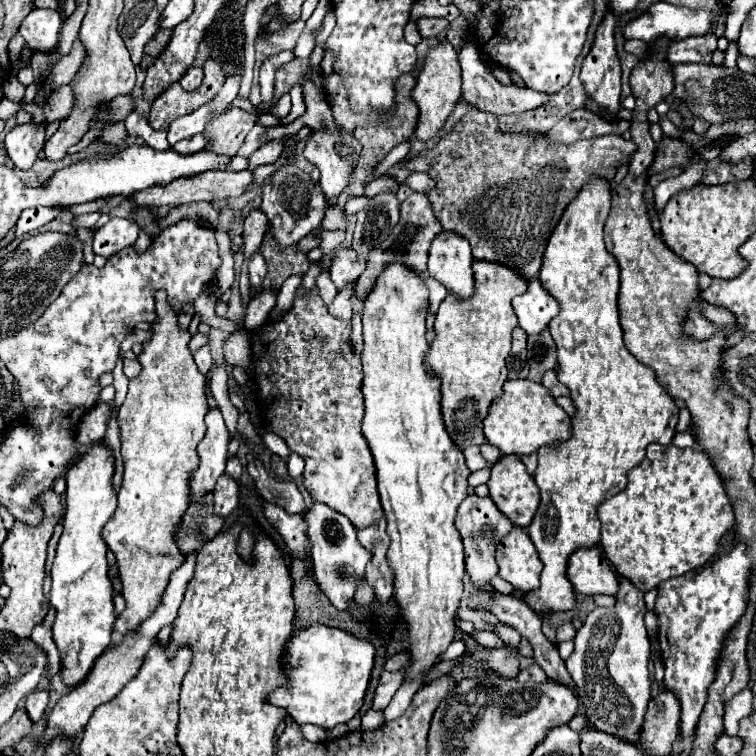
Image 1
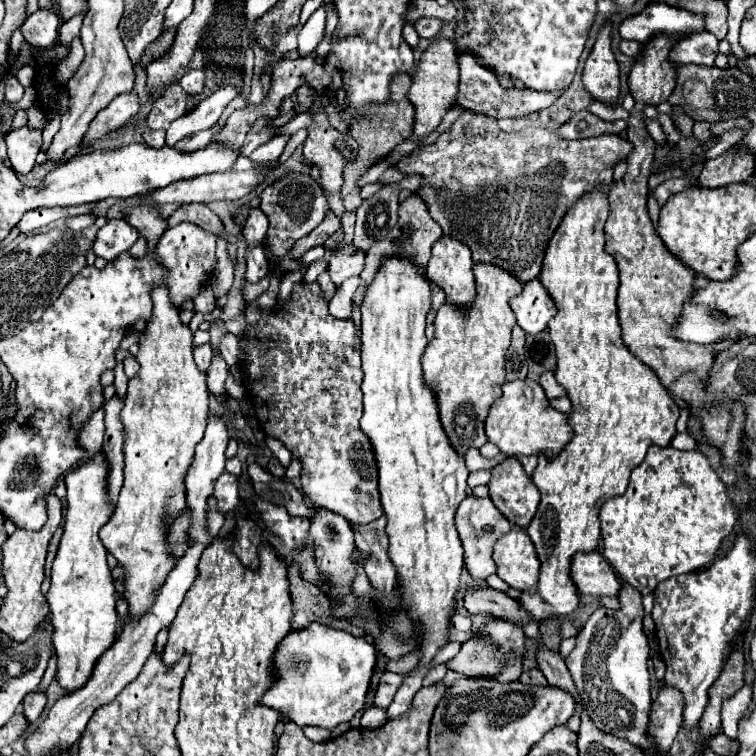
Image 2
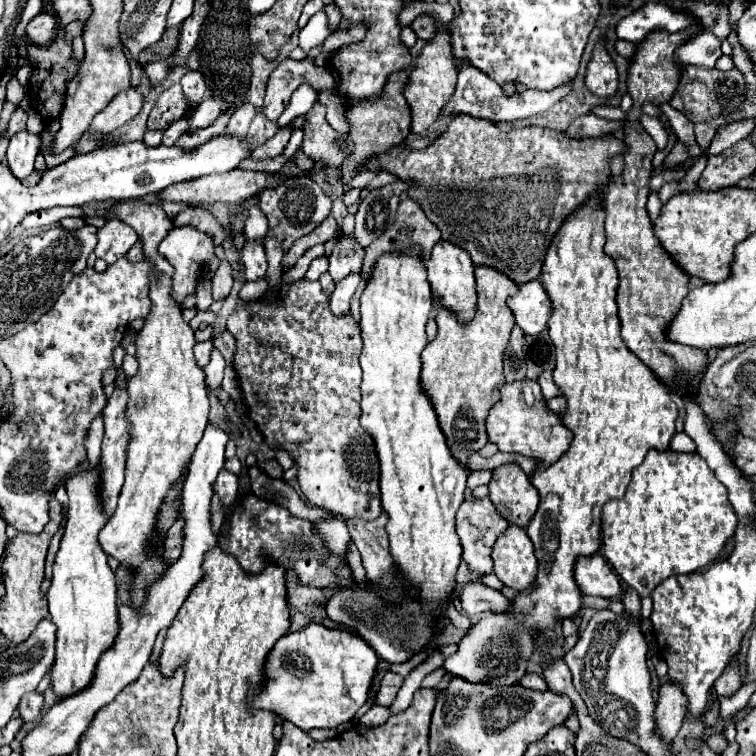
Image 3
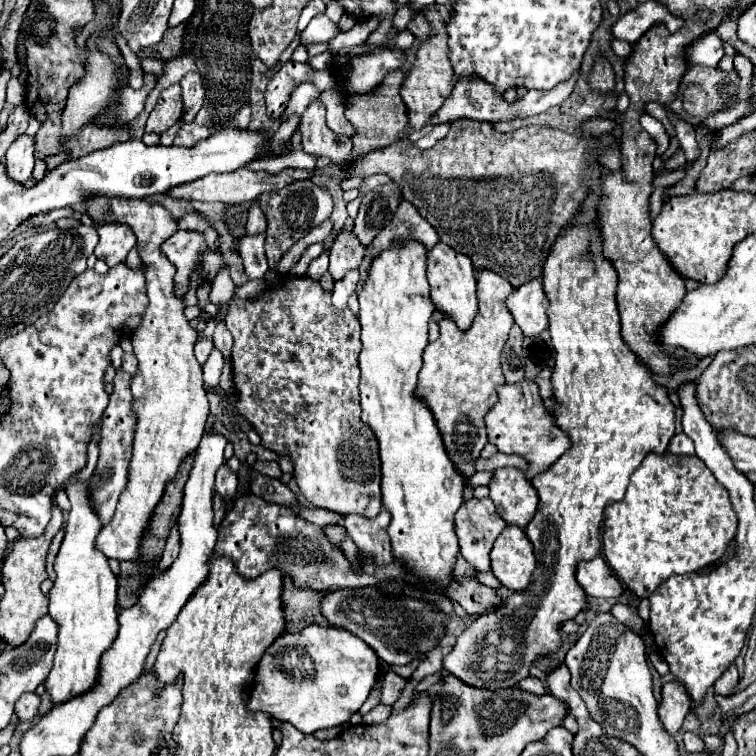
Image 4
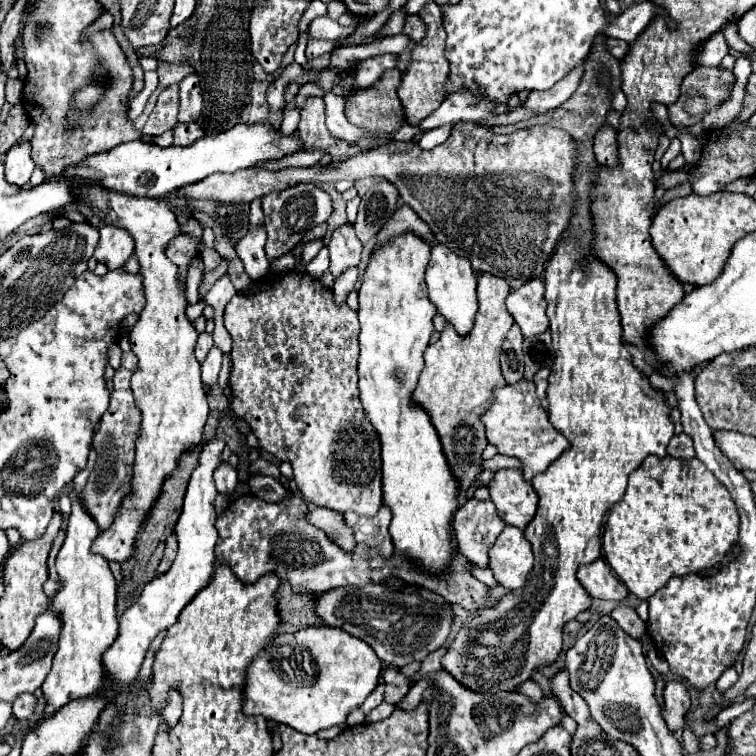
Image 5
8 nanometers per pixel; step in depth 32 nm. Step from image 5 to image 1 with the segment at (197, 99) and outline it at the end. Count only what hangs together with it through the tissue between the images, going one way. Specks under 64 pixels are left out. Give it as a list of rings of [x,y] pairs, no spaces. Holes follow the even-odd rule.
[[[188,68],[186,70],[186,74],[180,78],[180,84],[186,88],[186,90],[196,90],[200,84],[202,84],[202,78],[204,78],[204,74],[202,74],[202,68]]]

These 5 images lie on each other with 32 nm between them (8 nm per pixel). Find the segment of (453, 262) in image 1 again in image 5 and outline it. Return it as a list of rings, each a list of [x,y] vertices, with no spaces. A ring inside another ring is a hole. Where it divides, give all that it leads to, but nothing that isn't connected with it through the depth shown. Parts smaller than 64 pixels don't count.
[[[434,244],[430,262],[426,268],[426,284],[428,284],[428,298],[438,308],[438,312],[454,324],[456,332],[468,334],[468,330],[474,324],[474,316],[478,312],[478,300],[476,300],[476,274],[472,270],[472,264],[468,258],[454,254],[444,244]]]

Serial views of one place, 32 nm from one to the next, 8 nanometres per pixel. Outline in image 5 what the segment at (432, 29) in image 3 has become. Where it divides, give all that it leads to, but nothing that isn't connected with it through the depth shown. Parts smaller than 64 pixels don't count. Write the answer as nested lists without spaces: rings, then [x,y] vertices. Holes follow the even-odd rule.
[[[418,14],[408,16],[408,20],[404,24],[404,34],[408,34],[414,42],[420,42],[426,36],[426,26]]]

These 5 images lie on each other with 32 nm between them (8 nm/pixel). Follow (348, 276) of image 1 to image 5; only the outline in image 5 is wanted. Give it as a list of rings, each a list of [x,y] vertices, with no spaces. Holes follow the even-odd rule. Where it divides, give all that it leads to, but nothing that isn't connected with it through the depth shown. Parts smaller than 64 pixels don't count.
[[[340,226],[338,230],[334,230],[328,242],[328,250],[330,250],[330,272],[334,278],[338,278],[344,270],[360,264],[362,244],[356,238],[352,226]]]

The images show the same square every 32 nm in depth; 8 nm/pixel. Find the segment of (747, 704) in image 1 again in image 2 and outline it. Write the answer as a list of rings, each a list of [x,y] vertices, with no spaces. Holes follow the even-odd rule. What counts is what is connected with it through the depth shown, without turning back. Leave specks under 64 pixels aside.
[[[746,684],[732,698],[728,698],[728,700],[722,702],[722,732],[726,736],[736,738],[738,720],[744,714],[748,714],[750,704],[752,704],[752,684]]]

